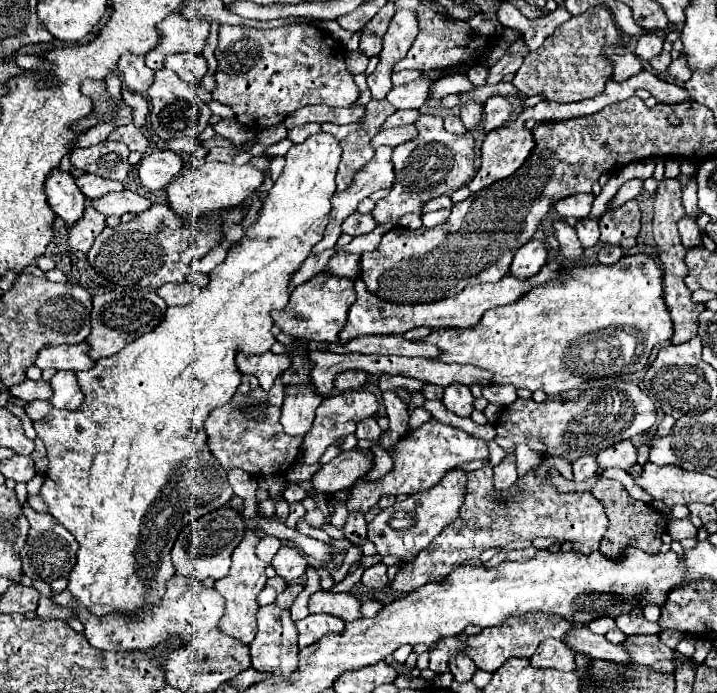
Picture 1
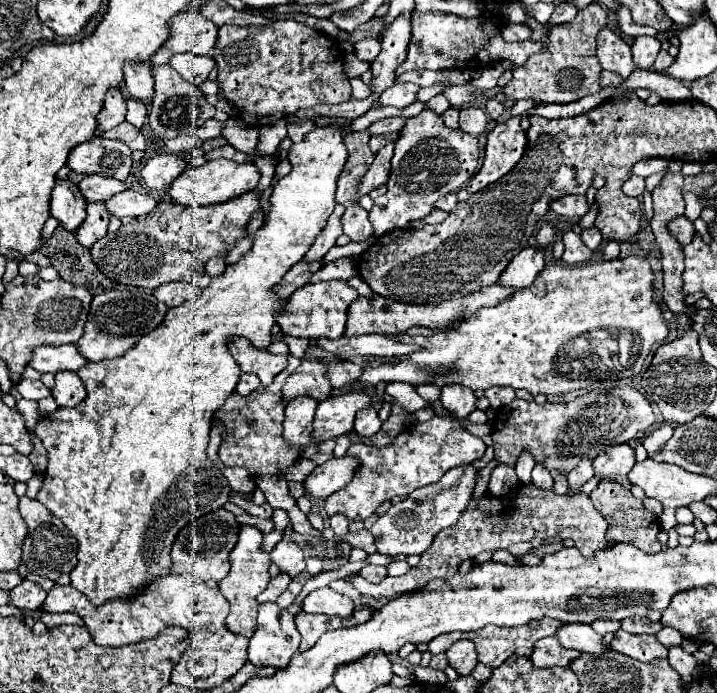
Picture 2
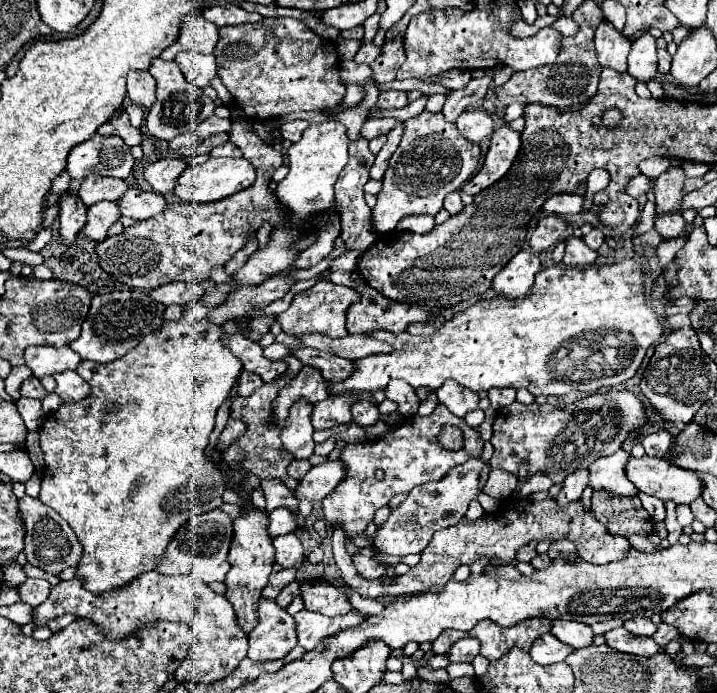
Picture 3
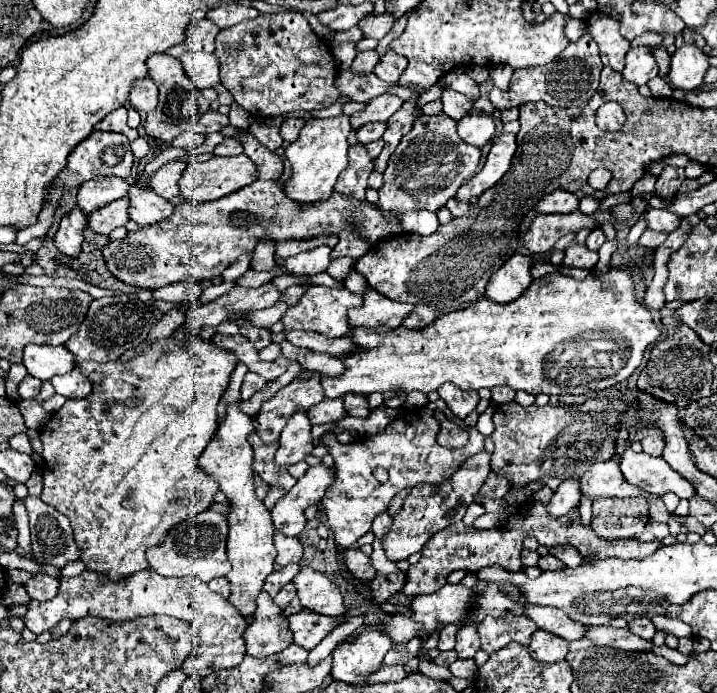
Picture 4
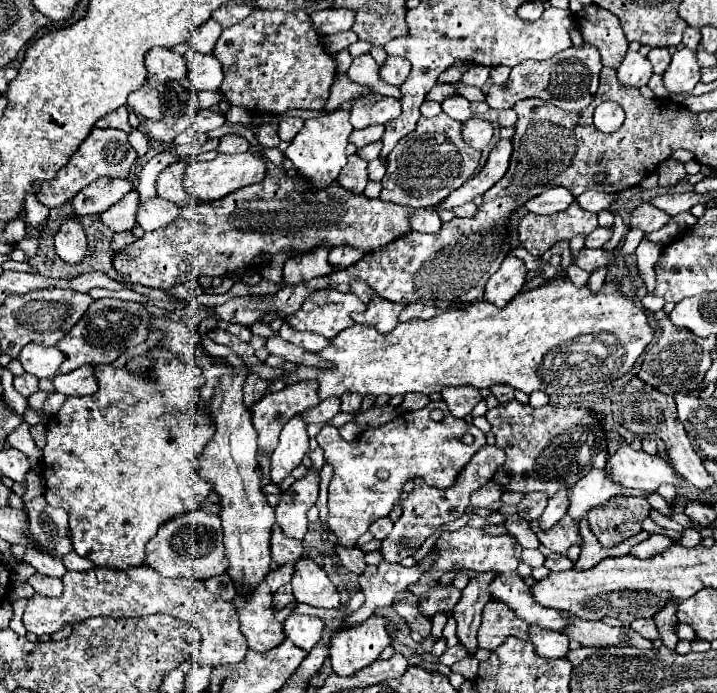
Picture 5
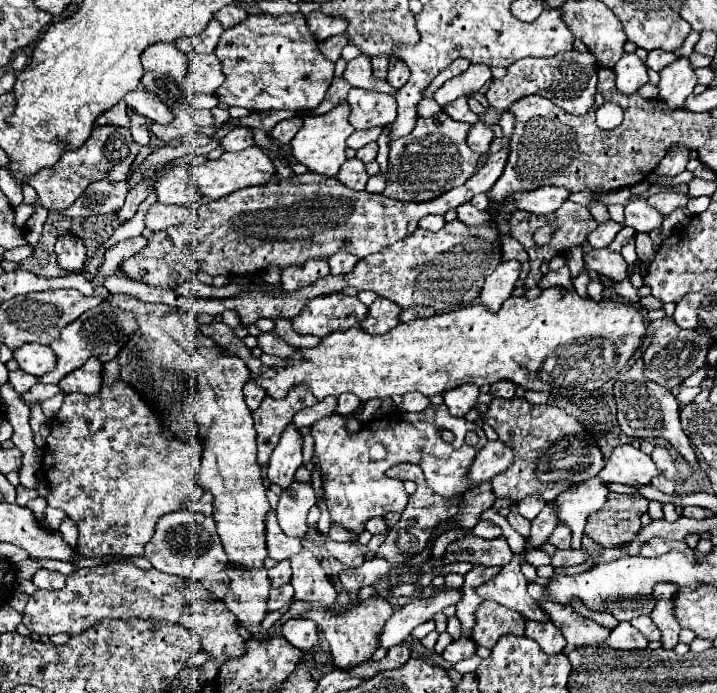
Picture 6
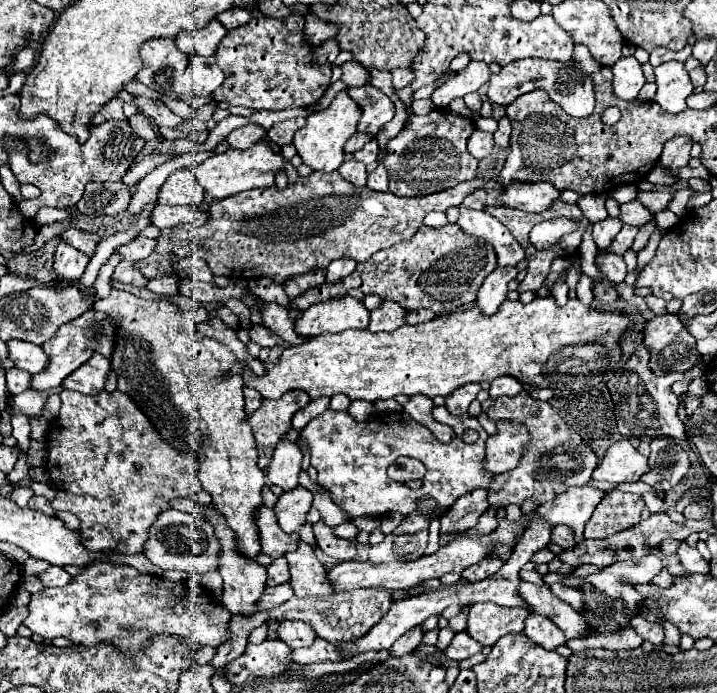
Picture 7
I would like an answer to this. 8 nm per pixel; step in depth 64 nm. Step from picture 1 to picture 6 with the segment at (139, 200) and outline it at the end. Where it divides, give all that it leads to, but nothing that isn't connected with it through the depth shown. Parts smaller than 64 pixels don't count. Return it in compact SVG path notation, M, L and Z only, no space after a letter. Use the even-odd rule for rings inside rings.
M156 202L148 214L146 214L146 228L158 232L158 230L164 230L164 228L170 228L170 226L176 226L176 224L182 224L184 220L188 220L190 216L190 208L186 206L168 206L168 204L160 204Z

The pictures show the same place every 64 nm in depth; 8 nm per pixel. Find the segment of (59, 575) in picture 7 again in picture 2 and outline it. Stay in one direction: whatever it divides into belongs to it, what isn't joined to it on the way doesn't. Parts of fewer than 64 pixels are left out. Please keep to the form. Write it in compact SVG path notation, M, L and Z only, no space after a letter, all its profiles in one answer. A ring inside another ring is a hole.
M24 580L22 584L18 584L16 588L10 590L10 604L18 606L18 608L36 610L46 600L46 594L48 592L40 584L36 584L32 580Z

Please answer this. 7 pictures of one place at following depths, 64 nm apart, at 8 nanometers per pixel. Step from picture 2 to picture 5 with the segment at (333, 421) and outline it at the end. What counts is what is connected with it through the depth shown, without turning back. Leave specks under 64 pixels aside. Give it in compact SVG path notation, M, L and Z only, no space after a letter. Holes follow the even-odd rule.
M326 398L326 400L322 400L318 406L304 410L304 412L300 414L300 418L302 418L306 424L330 422L338 412L340 412L340 398Z

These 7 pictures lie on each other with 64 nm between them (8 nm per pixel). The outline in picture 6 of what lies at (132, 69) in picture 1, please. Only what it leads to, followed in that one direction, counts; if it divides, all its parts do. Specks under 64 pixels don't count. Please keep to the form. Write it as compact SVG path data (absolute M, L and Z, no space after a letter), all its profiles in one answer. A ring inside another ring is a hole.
M138 88L134 92L128 92L124 100L130 108L134 108L138 114L146 116L156 124L170 124L174 120L174 114L170 112L170 108L154 92Z

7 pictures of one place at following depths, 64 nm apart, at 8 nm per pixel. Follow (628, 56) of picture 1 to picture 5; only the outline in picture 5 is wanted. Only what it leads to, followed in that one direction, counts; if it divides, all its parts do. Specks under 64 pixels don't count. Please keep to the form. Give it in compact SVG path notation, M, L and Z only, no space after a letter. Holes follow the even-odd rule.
M588 4L576 14L576 24L582 40L600 50L602 64L616 68L628 50L628 40L618 18L598 4Z

